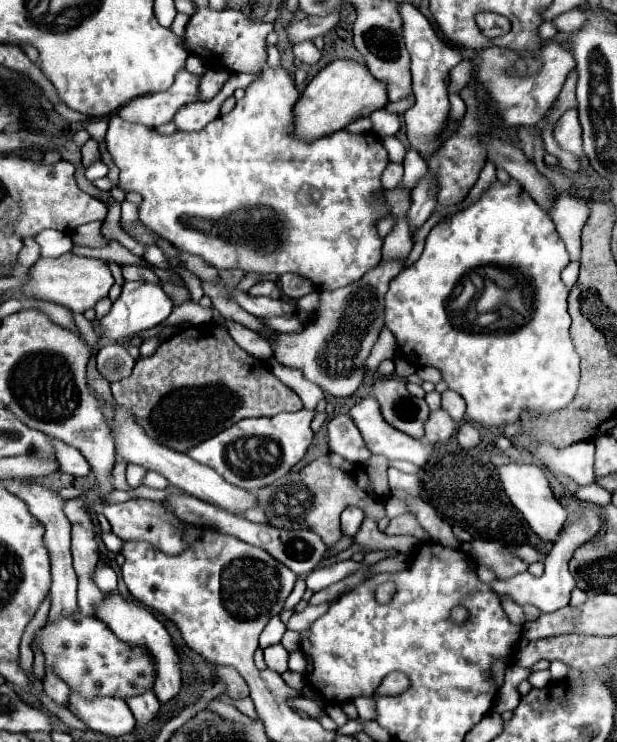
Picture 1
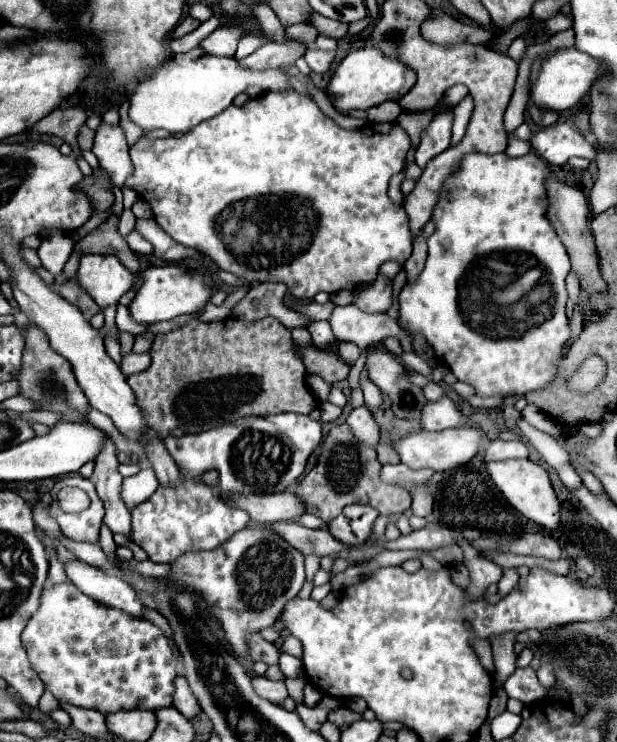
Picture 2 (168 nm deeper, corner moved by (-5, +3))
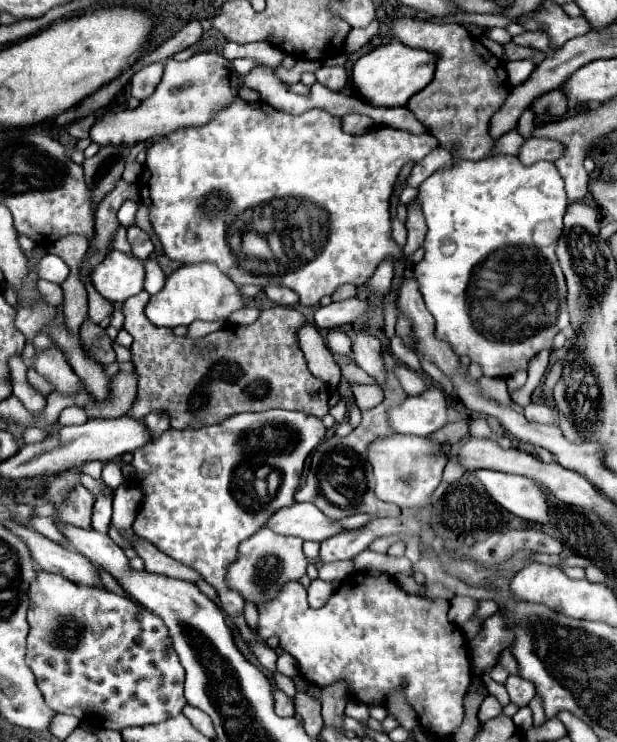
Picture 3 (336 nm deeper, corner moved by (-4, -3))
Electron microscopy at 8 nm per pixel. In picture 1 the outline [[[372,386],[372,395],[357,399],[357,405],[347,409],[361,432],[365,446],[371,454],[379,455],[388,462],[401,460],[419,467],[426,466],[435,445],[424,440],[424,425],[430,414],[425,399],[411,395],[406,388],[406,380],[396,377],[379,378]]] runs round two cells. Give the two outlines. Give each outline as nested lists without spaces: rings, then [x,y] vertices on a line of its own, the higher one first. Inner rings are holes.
[[[396,377],[379,378],[372,386],[372,396],[380,404],[385,421],[411,438],[424,440],[424,425],[430,414],[425,399],[411,395],[406,380]]]
[[[367,396],[363,399],[357,399],[357,405],[353,409],[347,409],[348,415],[353,419],[357,429],[361,432],[363,442],[368,447],[371,454],[379,455],[380,457],[394,462],[396,460],[408,461],[416,466],[424,467],[428,463],[435,445],[428,443],[425,440],[411,438],[405,433],[395,430],[395,427],[389,425],[381,414],[381,406],[375,399],[375,396]]]

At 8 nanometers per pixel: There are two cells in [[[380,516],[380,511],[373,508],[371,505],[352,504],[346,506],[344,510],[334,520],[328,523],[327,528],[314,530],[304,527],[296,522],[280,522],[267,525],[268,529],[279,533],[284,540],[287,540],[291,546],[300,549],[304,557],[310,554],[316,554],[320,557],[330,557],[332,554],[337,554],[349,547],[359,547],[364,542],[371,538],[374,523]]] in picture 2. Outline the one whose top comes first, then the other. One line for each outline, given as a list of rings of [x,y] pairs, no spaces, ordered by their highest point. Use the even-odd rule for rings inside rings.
[[[352,504],[327,526],[333,539],[348,547],[359,547],[371,538],[374,523],[380,516],[380,511],[371,505]]]
[[[280,522],[267,525],[268,529],[279,533],[291,546],[300,549],[304,557],[316,554],[320,557],[330,557],[342,550],[349,548],[348,545],[333,539],[327,528],[314,530],[304,527],[296,522]]]

